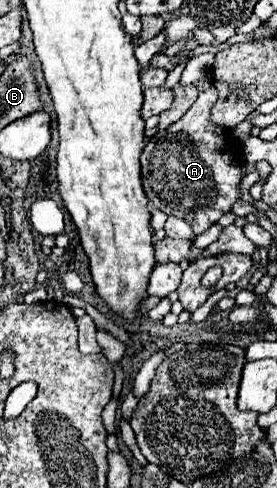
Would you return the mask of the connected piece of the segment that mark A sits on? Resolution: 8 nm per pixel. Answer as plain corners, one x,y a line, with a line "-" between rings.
214,87
200,93
196,103
180,121
170,125
166,131
158,131
146,143
140,157
142,187
146,197
152,199
154,205
166,215
174,215
190,223
194,235
204,233
212,223
230,211
236,199
240,199
240,145
228,137
228,129
208,121
216,99
218,93

